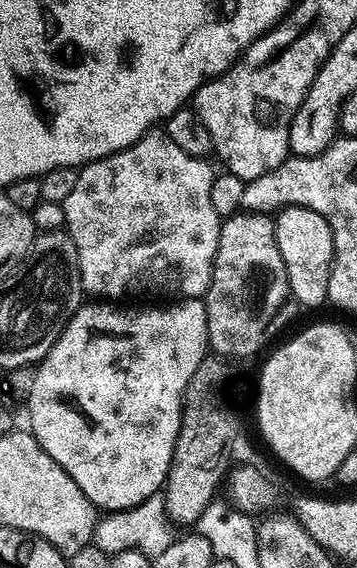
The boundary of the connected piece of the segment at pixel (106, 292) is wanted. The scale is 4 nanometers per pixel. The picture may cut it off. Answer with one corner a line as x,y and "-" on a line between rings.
148,132
127,150
95,162
87,162
78,170
76,188
72,188
68,200
64,200
61,204
66,217
64,229
69,234
72,244
76,244
82,289
87,295
94,294
90,296
97,296
102,300
122,300
118,298
124,297
125,294
174,294
170,296
182,298
202,298
205,295
206,289
210,286
214,257
220,240
220,228
223,224
223,219
219,218
216,208
212,208
212,180
216,170
215,167
210,167
210,164
207,159
188,156
188,152
176,148
176,144
165,132

